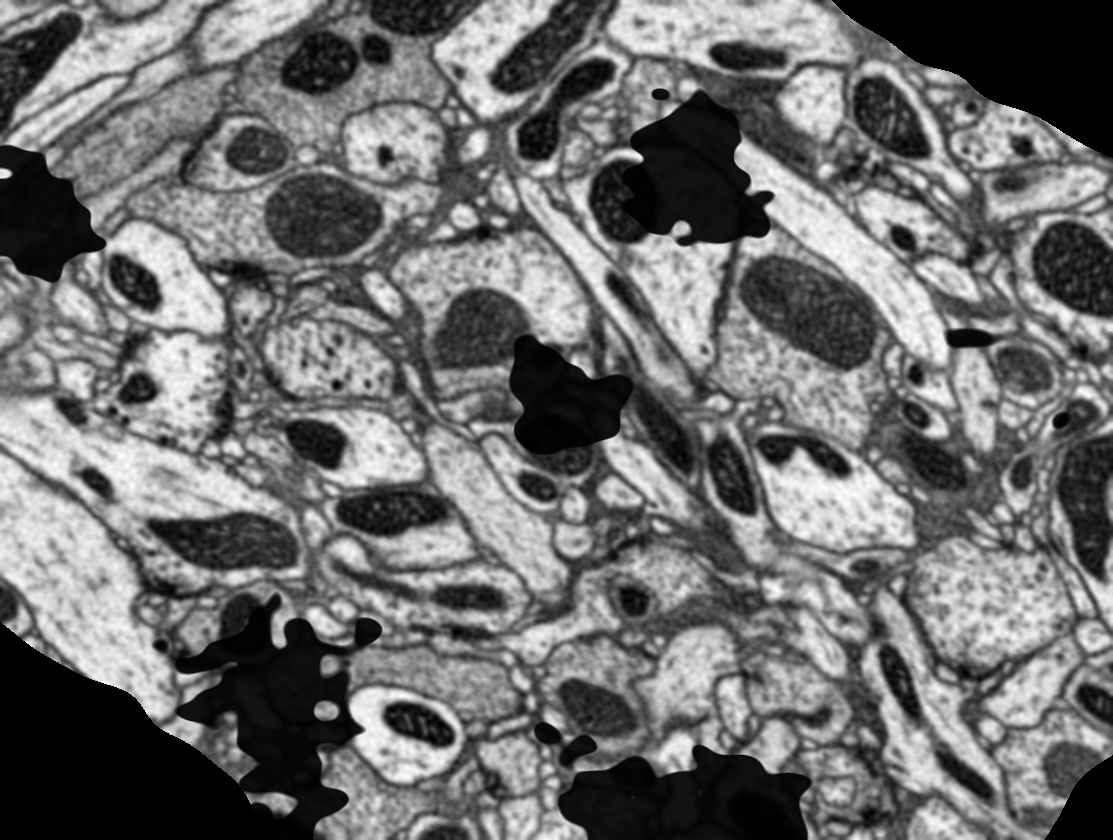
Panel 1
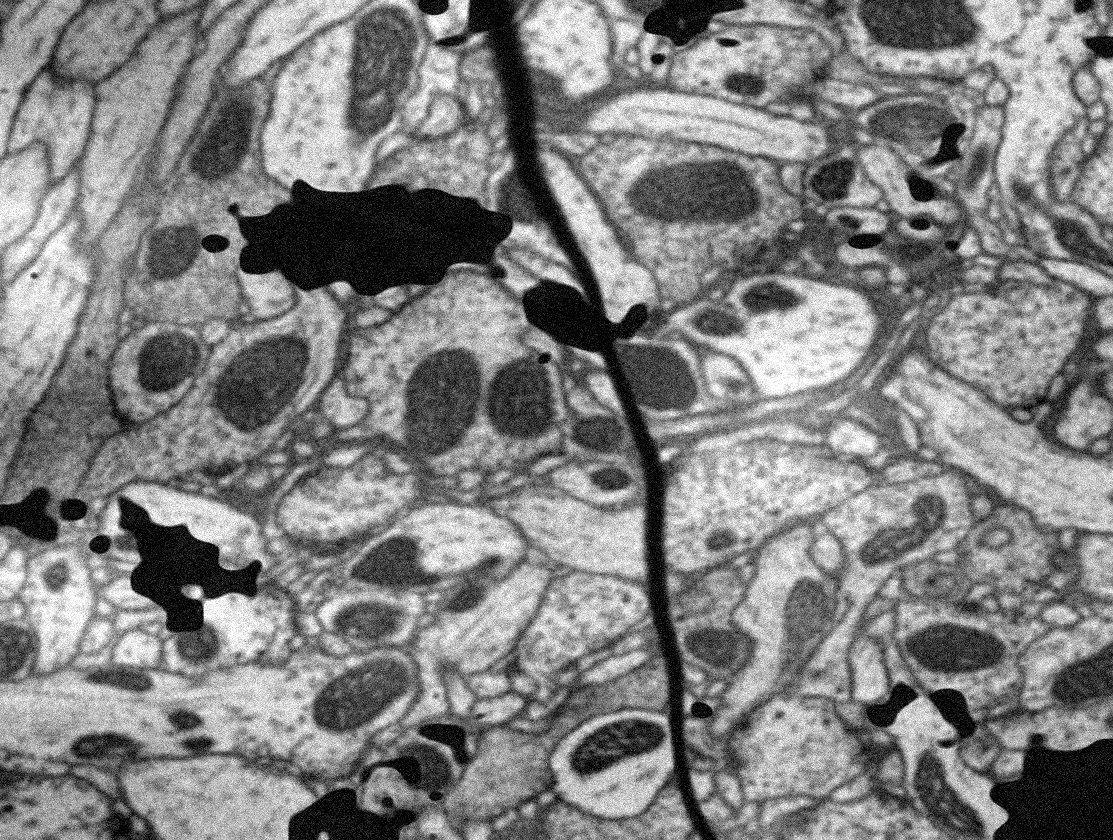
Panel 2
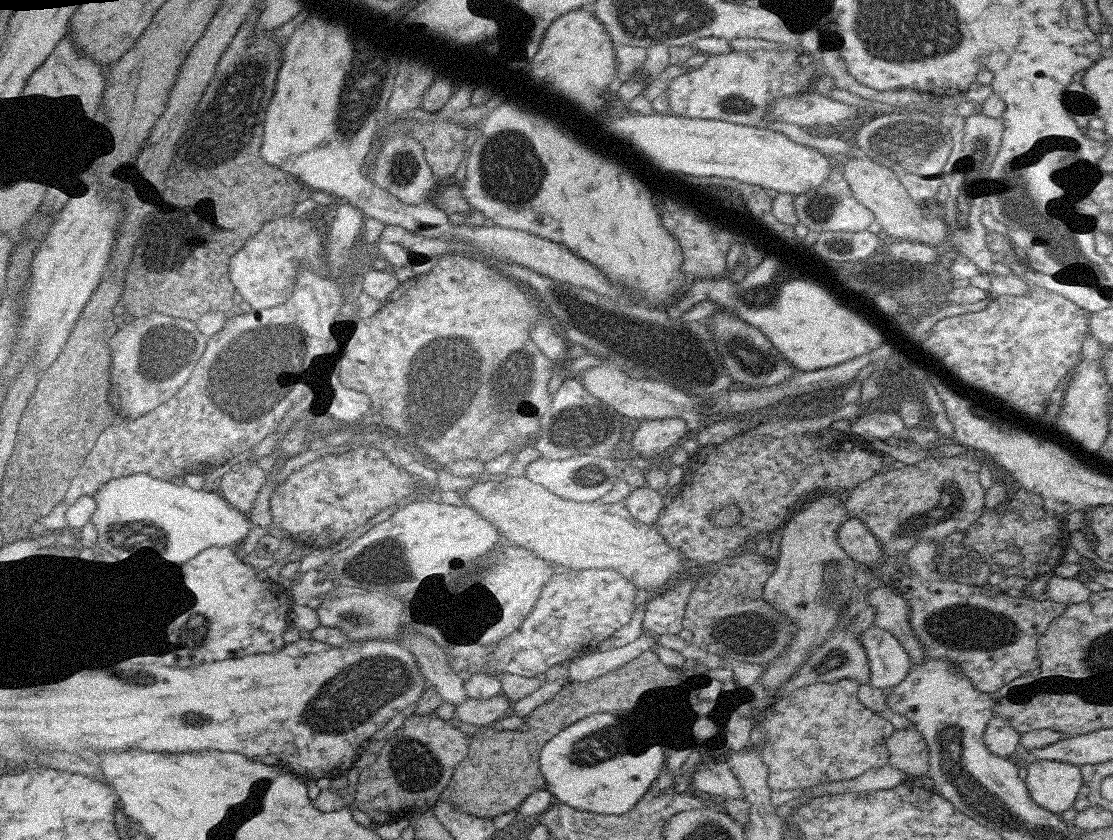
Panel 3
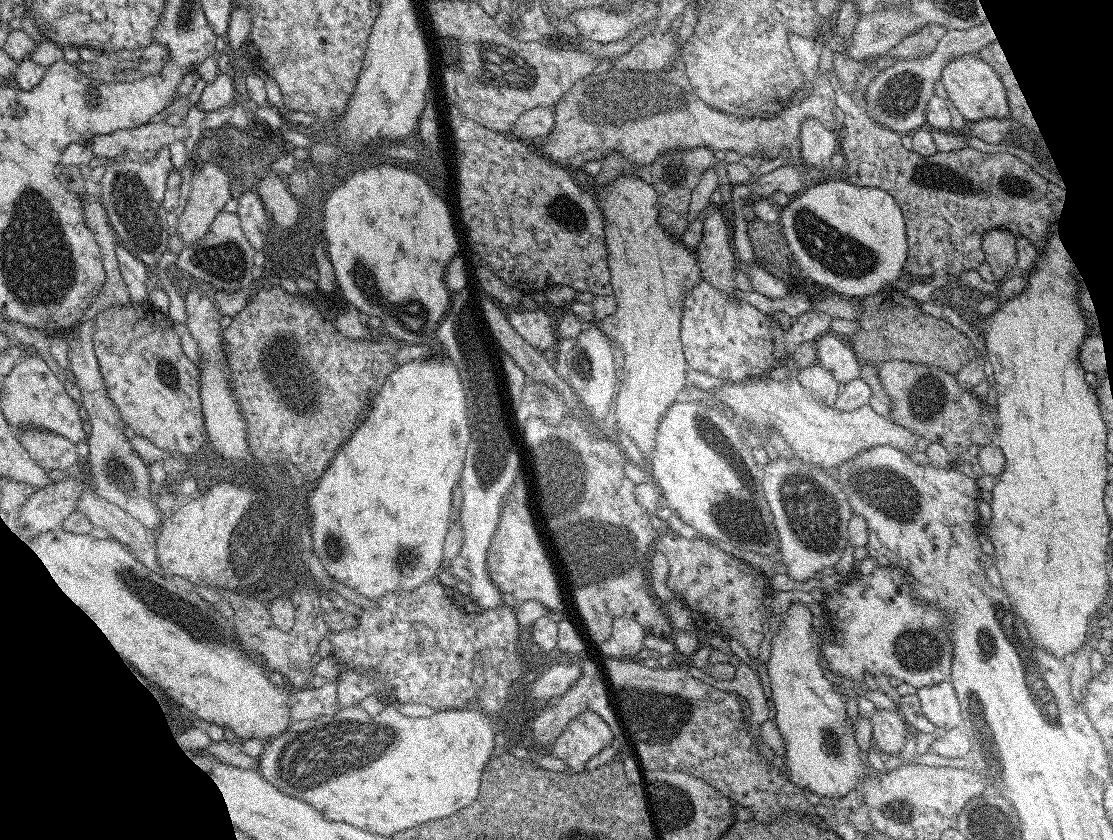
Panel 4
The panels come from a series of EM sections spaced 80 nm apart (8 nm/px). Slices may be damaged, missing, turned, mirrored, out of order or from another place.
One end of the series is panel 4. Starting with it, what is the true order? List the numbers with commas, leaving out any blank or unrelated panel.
4, 2, 3, 1

